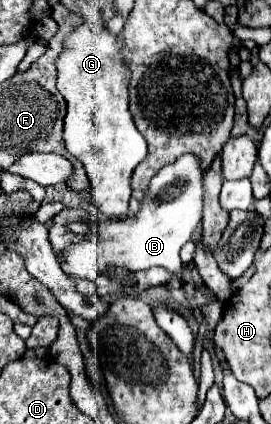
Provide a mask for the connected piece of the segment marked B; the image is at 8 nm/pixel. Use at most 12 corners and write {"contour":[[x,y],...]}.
{"contour":[[182,155],[140,213],[60,251],[70,279],[164,267],[202,221],[202,177]]}

